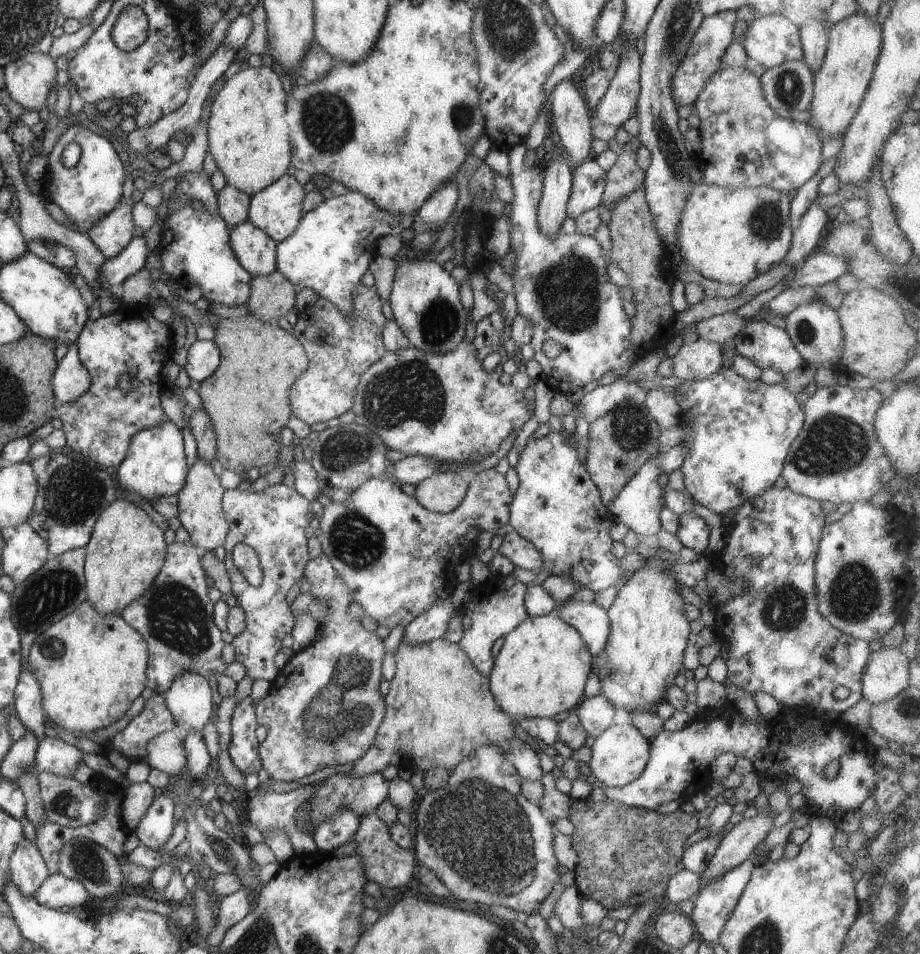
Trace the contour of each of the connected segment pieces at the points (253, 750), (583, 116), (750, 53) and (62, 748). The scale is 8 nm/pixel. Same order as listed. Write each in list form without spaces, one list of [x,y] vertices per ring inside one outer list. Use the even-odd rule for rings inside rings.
[[[248,696],[234,706],[231,713],[231,736],[227,754],[242,773],[256,772],[262,768],[255,729],[254,701]]]
[[[561,79],[550,91],[548,107],[555,126],[554,138],[569,155],[572,168],[585,161],[591,147],[591,118],[580,88],[571,79]]]
[[[763,16],[748,24],[745,40],[740,43],[751,63],[761,64],[766,69],[785,61],[801,61],[803,58],[799,29],[783,16]]]
[[[44,737],[38,742],[32,764],[36,772],[48,772],[55,776],[72,778],[73,770],[81,764],[83,752],[75,745],[57,737]]]

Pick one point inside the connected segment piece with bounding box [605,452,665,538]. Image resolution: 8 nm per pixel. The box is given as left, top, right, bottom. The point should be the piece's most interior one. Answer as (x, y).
(637, 505)

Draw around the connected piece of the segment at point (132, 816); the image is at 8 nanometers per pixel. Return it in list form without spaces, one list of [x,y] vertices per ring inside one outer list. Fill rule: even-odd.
[[[146,781],[128,783],[125,786],[124,795],[120,802],[120,817],[128,832],[134,830],[155,798],[153,789]]]

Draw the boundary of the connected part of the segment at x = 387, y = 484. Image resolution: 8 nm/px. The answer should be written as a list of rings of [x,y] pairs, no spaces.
[[[494,468],[483,470],[475,474],[472,480],[468,482],[468,487],[465,496],[462,501],[448,513],[432,513],[428,511],[424,506],[421,506],[417,499],[411,495],[407,495],[401,491],[400,488],[393,485],[388,479],[381,480],[376,478],[367,479],[361,486],[355,489],[355,492],[351,493],[351,496],[344,503],[334,503],[330,501],[327,508],[323,508],[322,519],[319,522],[319,530],[321,534],[319,536],[319,542],[322,553],[327,557],[327,560],[331,563],[333,570],[339,575],[339,578],[346,584],[348,594],[351,597],[352,602],[357,602],[361,608],[363,608],[363,615],[371,616],[377,624],[383,624],[385,628],[395,628],[395,626],[405,626],[409,624],[418,614],[421,614],[426,608],[429,608],[437,601],[447,601],[450,598],[450,594],[453,588],[456,586],[455,566],[461,564],[467,558],[470,558],[474,553],[476,536],[481,532],[491,532],[495,535],[495,532],[502,526],[508,523],[509,507],[511,504],[512,494],[507,489],[504,476],[496,472]]]

